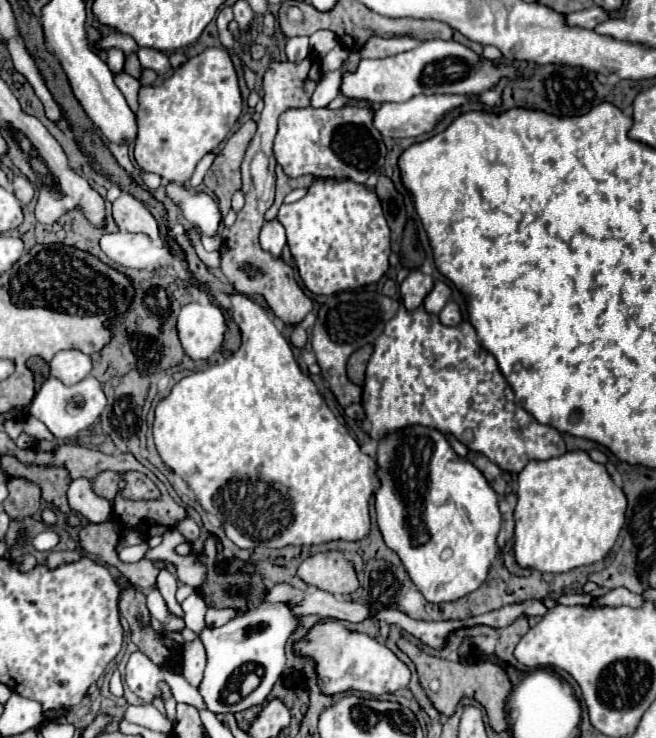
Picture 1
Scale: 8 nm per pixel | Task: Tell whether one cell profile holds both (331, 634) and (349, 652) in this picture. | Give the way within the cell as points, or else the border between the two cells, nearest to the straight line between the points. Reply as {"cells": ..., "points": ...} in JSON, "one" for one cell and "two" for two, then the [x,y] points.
{"cells":"one","points":[[340,643]]}

